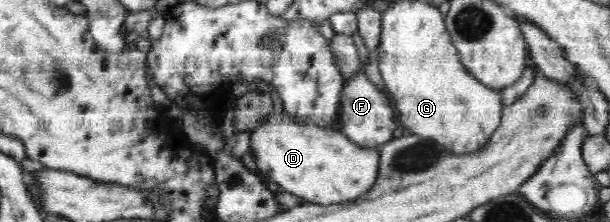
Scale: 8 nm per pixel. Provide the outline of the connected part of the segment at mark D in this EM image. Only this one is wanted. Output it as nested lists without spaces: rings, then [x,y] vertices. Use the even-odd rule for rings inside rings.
[[[271,111],[251,134],[251,148],[257,160],[257,171],[267,174],[284,191],[299,196],[305,202],[323,206],[335,202],[351,202],[371,190],[379,170],[376,148],[359,147],[337,126],[293,122],[289,113]]]

